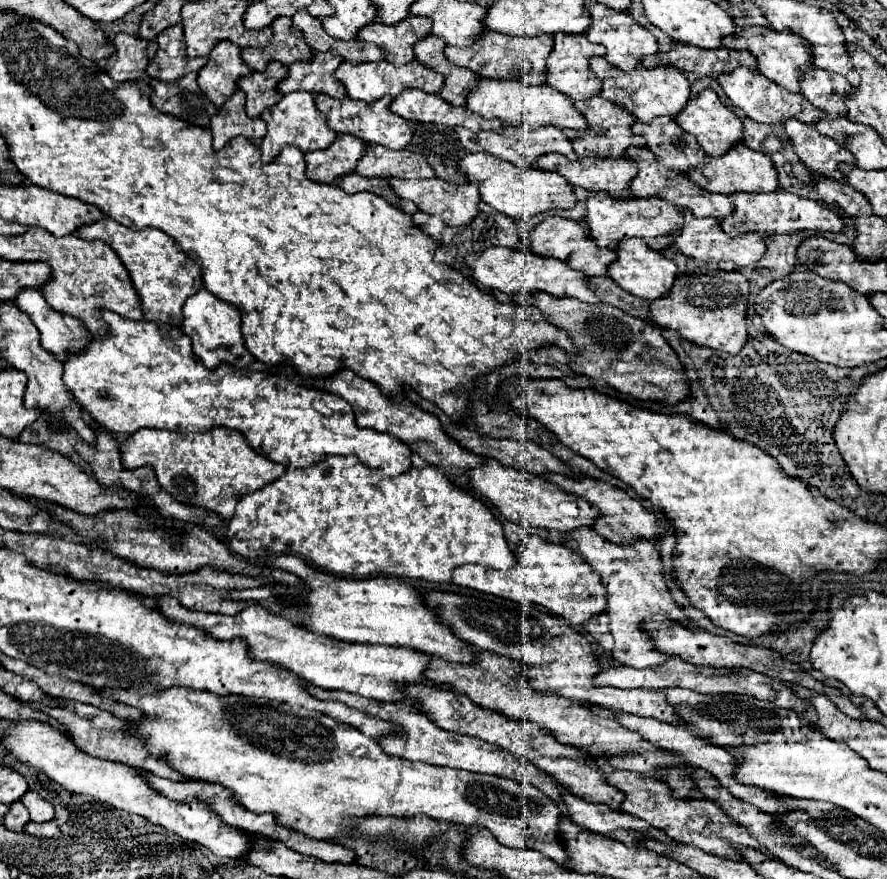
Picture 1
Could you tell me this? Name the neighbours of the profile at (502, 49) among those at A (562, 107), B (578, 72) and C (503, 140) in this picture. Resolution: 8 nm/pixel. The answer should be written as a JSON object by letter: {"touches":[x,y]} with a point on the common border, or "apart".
{"A":{"touches":[513,79]},"B":{"touches":[546,60]},"C":"apart"}

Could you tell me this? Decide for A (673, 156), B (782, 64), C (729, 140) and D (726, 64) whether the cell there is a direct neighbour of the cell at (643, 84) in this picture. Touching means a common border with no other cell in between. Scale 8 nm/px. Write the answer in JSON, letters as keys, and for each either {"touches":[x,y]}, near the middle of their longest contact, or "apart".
{"A":{"touches":[656,118]},"B":"apart","C":{"touches":[686,106]},"D":{"touches":[662,65]}}

